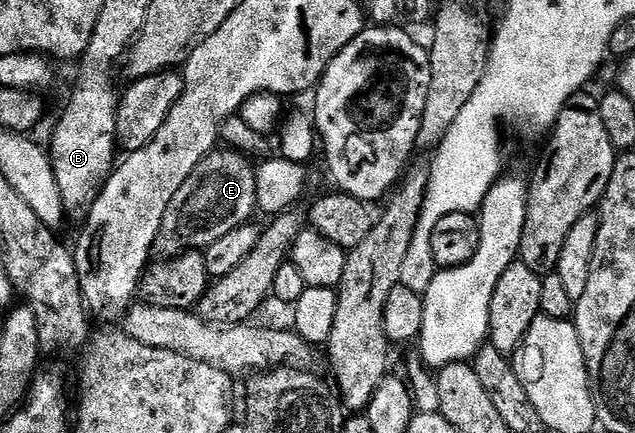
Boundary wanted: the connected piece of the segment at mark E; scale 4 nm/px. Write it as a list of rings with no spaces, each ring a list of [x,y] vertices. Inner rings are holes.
[[[215,150],[192,170],[188,182],[176,190],[176,198],[160,222],[160,234],[154,252],[162,258],[182,256],[185,252],[205,250],[216,238],[224,238],[228,230],[251,223],[258,208],[258,173],[255,165],[241,152]]]

